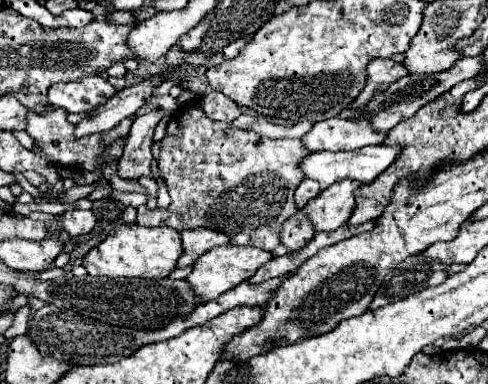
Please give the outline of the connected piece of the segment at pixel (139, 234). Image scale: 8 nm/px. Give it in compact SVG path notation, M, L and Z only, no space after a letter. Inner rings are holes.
M137 224L121 226L119 230L111 232L101 244L91 248L85 258L83 266L91 276L125 276L125 278L165 278L177 264L181 256L181 236L173 228L143 228Z

